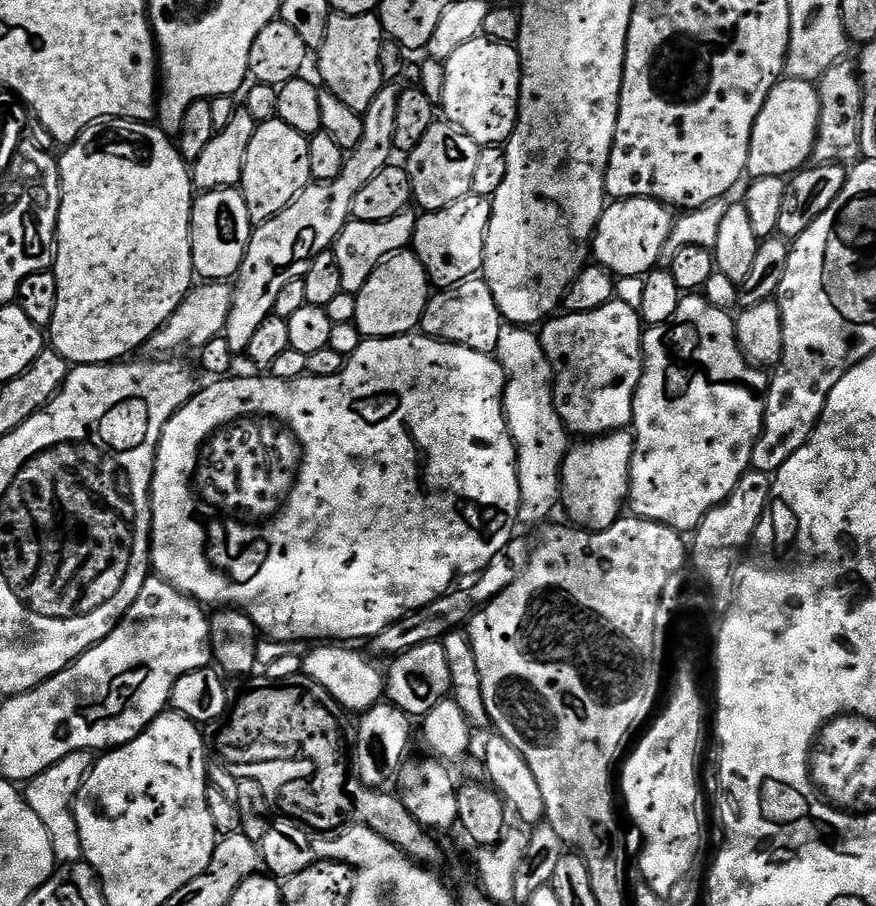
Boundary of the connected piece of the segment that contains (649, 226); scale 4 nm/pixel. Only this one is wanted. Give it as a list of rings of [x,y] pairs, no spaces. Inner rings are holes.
[[[626,198],[625,200],[612,200],[605,207],[600,221],[592,234],[591,255],[595,263],[612,273],[613,277],[622,276],[647,276],[661,263],[660,255],[666,246],[666,238],[670,238],[670,230],[674,223],[673,209],[666,204],[660,204],[657,200],[650,198]]]

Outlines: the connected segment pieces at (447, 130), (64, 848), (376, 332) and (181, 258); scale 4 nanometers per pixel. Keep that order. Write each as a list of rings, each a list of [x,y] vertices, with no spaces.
[[[447,122],[432,124],[422,142],[418,142],[418,146],[414,146],[414,150],[406,156],[415,207],[424,212],[437,212],[458,202],[458,198],[471,196],[480,150],[481,145],[476,144],[470,134],[458,130],[458,126]]]
[[[75,751],[60,759],[54,766],[48,767],[42,774],[35,776],[27,783],[24,790],[24,797],[28,805],[42,819],[47,832],[51,836],[51,845],[57,863],[64,866],[71,866],[83,859],[81,850],[81,838],[78,834],[77,820],[73,806],[75,797],[84,784],[85,777],[96,761],[92,752]]]
[[[411,250],[396,252],[370,274],[366,286],[356,293],[356,319],[361,337],[383,338],[415,333],[430,299],[430,281],[422,262]]]
[[[113,120],[91,124],[80,137],[63,149],[64,157],[59,157],[60,165],[60,213],[56,223],[56,258],[54,271],[58,282],[58,306],[54,306],[54,318],[46,332],[50,337],[50,347],[69,365],[111,364],[131,357],[135,348],[149,343],[153,334],[168,323],[194,287],[192,270],[192,173],[189,161],[180,155],[180,149],[170,139],[163,128],[152,122],[139,120]]]

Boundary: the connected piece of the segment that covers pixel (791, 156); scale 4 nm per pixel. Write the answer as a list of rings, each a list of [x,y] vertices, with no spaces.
[[[782,78],[770,90],[750,138],[747,175],[752,180],[771,176],[791,177],[812,160],[814,142],[818,134],[820,93],[810,80]]]

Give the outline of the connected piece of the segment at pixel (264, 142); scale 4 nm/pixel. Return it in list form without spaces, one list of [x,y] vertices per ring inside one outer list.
[[[279,118],[257,124],[254,138],[250,138],[250,147],[246,149],[246,162],[242,162],[242,178],[238,185],[246,198],[246,210],[250,210],[253,225],[274,218],[274,214],[290,206],[290,202],[313,183],[308,141],[309,137],[294,130],[294,126],[286,126]]]

